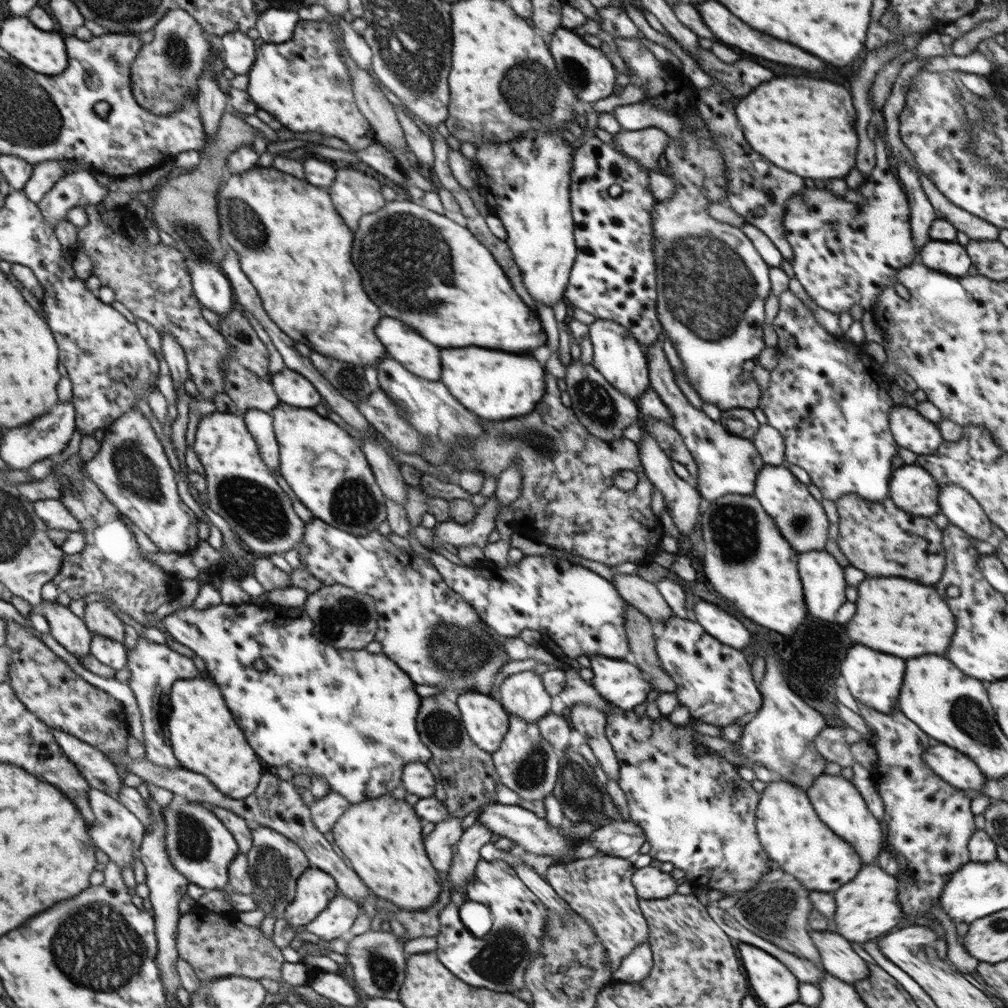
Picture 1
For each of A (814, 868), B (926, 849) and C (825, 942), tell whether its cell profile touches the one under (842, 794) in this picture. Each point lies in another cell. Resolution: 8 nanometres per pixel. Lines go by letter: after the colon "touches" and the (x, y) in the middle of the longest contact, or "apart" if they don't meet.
A: touches (832, 829)
B: touches (884, 833)
C: apart

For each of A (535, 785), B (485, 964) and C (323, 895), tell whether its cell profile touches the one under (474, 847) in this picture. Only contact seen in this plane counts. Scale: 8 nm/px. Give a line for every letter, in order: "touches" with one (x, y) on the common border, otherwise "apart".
A: apart
B: touches (470, 877)
C: apart

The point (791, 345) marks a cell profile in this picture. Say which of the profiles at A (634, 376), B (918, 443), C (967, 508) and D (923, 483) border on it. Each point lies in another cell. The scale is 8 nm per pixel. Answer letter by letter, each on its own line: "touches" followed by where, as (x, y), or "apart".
A: apart
B: touches (889, 427)
C: apart
D: touches (889, 483)

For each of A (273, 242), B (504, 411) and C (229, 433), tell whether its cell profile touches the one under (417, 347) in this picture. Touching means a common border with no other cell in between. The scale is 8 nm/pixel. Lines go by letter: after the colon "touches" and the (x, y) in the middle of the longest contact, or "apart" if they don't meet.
A: touches (379, 338)
B: touches (440, 364)
C: apart

